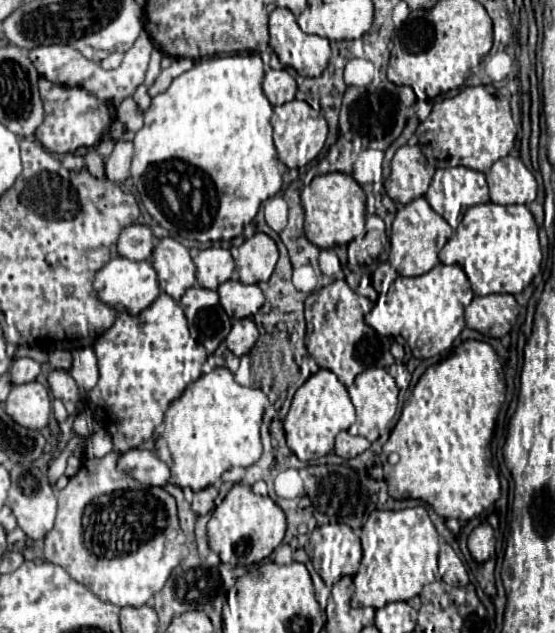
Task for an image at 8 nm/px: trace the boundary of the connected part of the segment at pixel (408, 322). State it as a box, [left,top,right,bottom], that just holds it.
[365,263,473,358]

